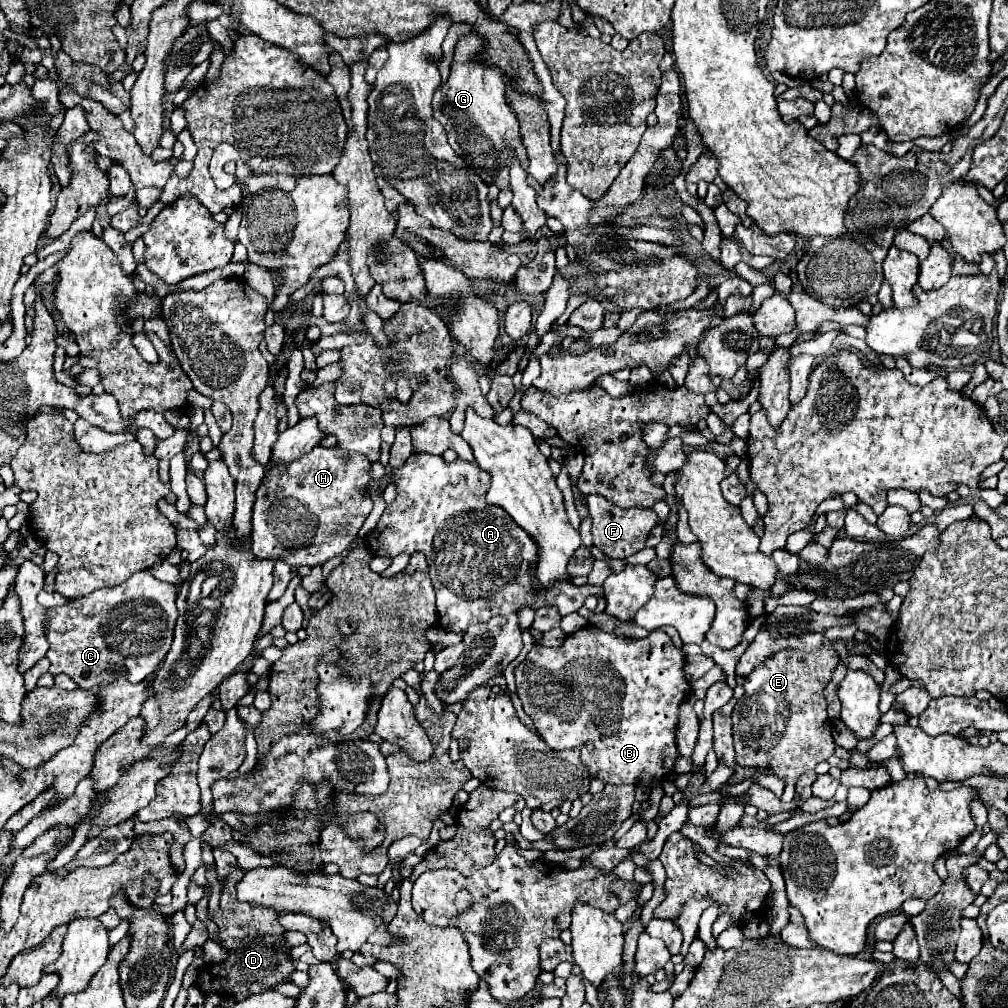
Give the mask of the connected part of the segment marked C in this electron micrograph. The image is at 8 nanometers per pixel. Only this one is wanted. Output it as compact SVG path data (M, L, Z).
M143 570L139 574L133 574L123 586L115 588L101 588L85 598L71 600L65 606L59 606L49 612L47 622L47 640L51 644L47 658L51 662L49 672L51 674L67 674L71 676L81 688L95 688L101 682L111 682L113 678L107 674L115 664L121 664L129 670L127 678L137 684L145 678L149 678L159 662L165 658L171 640L173 640L173 628L177 620L177 608L175 608L175 586L161 582L151 576L149 570Z

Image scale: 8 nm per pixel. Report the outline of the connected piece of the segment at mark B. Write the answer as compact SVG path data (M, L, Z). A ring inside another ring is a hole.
M585 626L569 634L559 648L535 644L527 654L527 660L515 668L515 680L517 694L527 708L527 714L533 718L539 736L551 750L579 748L587 754L587 770L591 770L591 778L605 784L641 786L643 774L651 774L653 780L663 782L673 772L679 758L675 740L679 704L691 692L683 668L685 654L661 630L637 640L607 634L597 626ZM589 742L593 744L593 750L587 750Z

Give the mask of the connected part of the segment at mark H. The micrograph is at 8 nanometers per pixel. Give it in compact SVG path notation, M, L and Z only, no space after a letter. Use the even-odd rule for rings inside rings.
M315 446L309 454L301 456L299 460L295 460L295 462L289 466L289 472L279 478L279 482L281 482L281 484L275 486L275 472L269 472L269 474L263 478L263 482L261 482L259 490L257 490L257 500L255 500L255 506L253 506L253 548L251 548L253 554L255 554L255 558L273 558L273 560L283 558L289 566L317 566L317 564L323 564L325 560L329 560L329 558L337 556L339 552L343 552L343 550L357 538L357 532L359 532L361 524L365 522L365 518L369 516L369 512L371 512L371 508L373 508L373 502L371 502L369 492L367 492L367 484L371 482L371 462L369 462L367 456L363 456L363 454L347 454L347 450L343 450L343 448L341 448L341 454L339 454L339 452L333 450L333 448ZM337 504L341 504L341 514L327 514L327 512L329 512L333 506L337 506Z

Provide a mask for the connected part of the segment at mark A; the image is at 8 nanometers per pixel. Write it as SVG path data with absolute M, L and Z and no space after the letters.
M411 454L409 460L393 472L397 478L395 480L397 500L385 508L373 532L367 534L365 544L367 548L371 548L375 556L393 558L405 550L410 554L416 551L425 554L429 564L429 576L437 592L439 624L445 630L463 632L471 624L487 622L489 618L497 614L517 612L525 606L541 608L541 606L553 604L559 608L561 616L567 616L571 612L577 612L589 594L601 596L603 590L591 584L573 586L571 582L557 582L555 586L547 586L547 590L543 590L539 582L533 586L535 560L539 558L539 546L535 546L535 540L529 538L529 534L521 526L515 526L515 522L511 522L511 516L507 512L503 512L501 508L489 506L485 502L489 476L475 462L467 462L463 458L445 462L441 456L435 456L435 454Z

